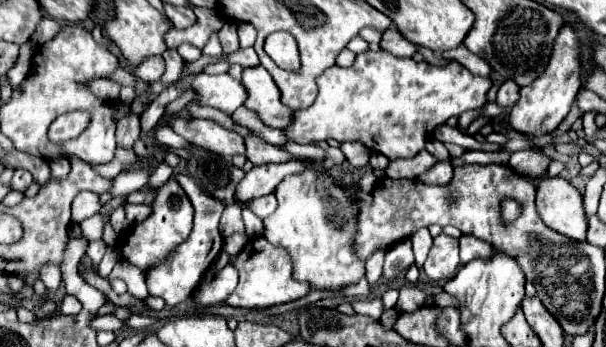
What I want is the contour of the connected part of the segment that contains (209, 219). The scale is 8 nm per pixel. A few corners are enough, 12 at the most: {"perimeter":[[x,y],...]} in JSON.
{"perimeter":[[186,174],[174,178],[194,206],[184,246],[146,278],[168,306],[196,290],[220,254],[222,202]]}

